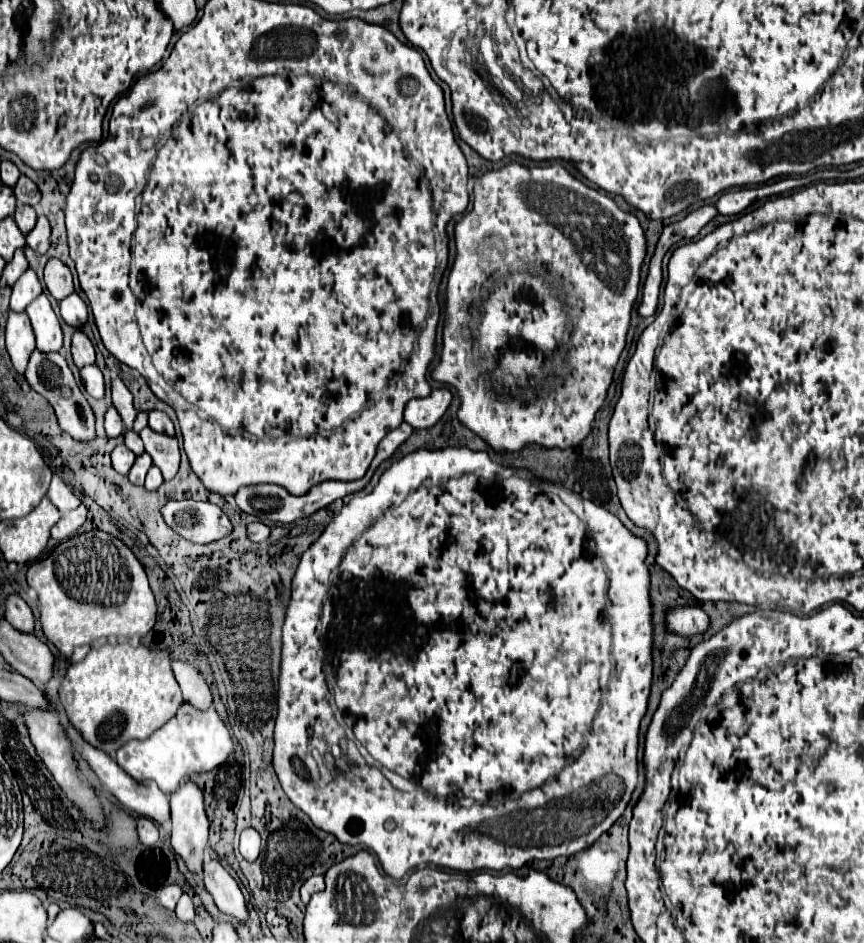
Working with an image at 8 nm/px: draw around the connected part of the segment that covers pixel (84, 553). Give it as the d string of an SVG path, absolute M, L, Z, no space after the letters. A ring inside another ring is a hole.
M104 531L82 533L82 535L76 535L76 537L60 543L46 559L30 565L26 580L30 587L34 587L38 591L40 623L42 623L42 631L44 631L46 639L52 641L64 657L71 657L70 665L84 659L83 646L80 645L90 645L92 641L98 639L96 644L87 647L85 655L90 649L102 647L106 643L112 645L130 643L132 647L138 647L142 644L144 635L154 627L156 601L154 601L152 589L148 585L148 577L146 577L140 561L120 539L116 539Z

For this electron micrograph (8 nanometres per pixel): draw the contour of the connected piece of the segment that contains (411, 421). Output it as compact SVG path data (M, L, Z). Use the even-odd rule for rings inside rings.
M432 389L432 393L424 399L408 401L404 409L404 421L414 429L432 427L448 409L452 395L448 389Z

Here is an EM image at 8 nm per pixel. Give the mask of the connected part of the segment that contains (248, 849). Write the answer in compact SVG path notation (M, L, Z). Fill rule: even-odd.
M244 829L240 835L240 853L242 857L252 863L260 855L260 835L256 829Z

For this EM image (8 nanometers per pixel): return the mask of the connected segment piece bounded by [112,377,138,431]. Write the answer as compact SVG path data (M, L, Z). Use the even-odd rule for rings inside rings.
M120 377L112 379L112 403L114 407L118 409L118 413L122 415L124 419L124 425L128 431L132 431L132 423L138 415L138 411L134 409L134 403L132 403L132 393L128 391L128 387L122 383Z

